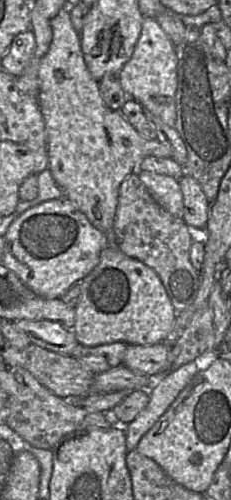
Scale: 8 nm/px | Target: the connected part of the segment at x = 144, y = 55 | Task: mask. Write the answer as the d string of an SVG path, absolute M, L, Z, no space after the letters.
M144 17L140 36L129 61L118 72L122 89L130 99L171 127L176 121L177 56L175 46L154 18Z

